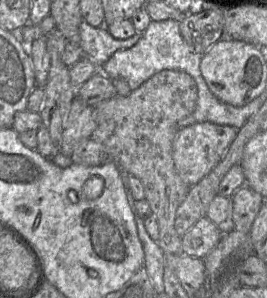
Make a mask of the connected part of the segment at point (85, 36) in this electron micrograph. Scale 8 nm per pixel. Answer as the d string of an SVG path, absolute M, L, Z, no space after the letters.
M83 20L80 24L80 46L86 56L99 67L104 64L116 51L134 46L142 33L120 40L114 38L105 26L93 27Z

